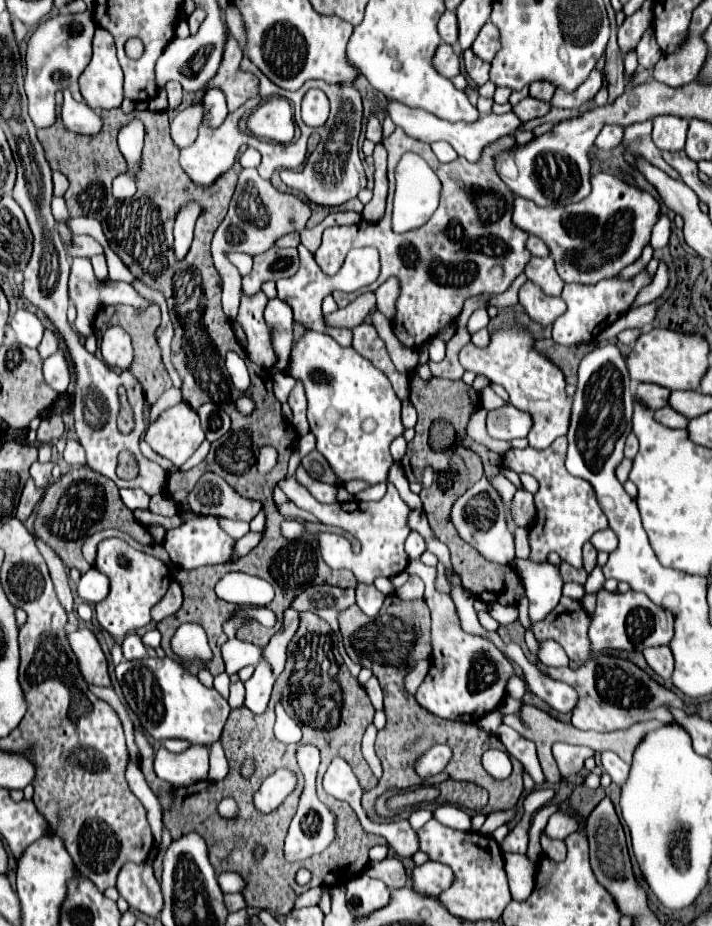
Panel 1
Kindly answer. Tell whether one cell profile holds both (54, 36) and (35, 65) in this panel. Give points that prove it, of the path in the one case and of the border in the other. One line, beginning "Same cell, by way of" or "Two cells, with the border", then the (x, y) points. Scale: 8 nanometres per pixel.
Same cell, by way of (38, 49)

